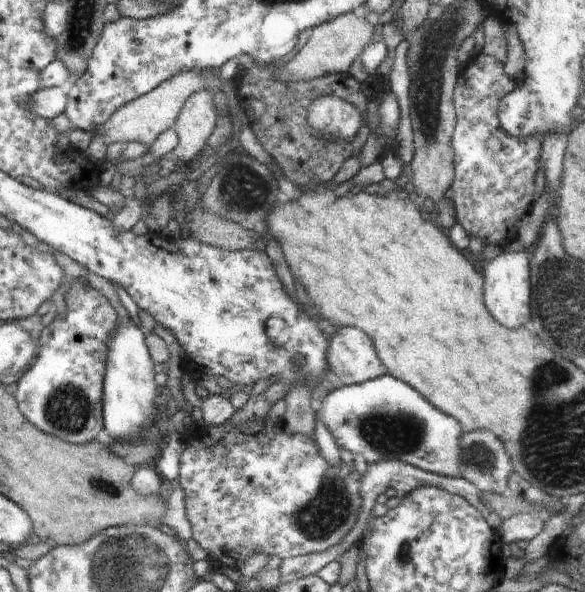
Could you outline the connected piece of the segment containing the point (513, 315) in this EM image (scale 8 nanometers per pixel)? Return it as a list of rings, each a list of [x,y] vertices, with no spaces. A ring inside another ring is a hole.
[[[503,252],[491,260],[484,260],[483,288],[485,306],[507,328],[523,328],[531,320],[531,284],[529,284],[529,260],[525,252]]]

